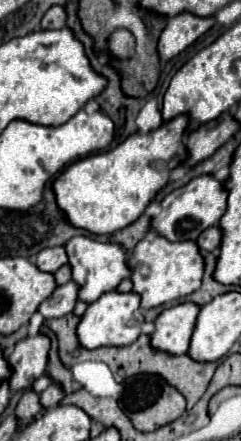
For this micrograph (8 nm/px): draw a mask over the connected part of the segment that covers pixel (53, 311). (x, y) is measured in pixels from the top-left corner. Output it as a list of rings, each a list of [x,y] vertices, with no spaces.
[[[66,282],[62,286],[58,286],[54,290],[54,294],[44,300],[38,308],[38,312],[44,316],[44,318],[60,318],[60,316],[66,316],[70,312],[74,312],[74,306],[78,302],[76,298],[76,282]]]

